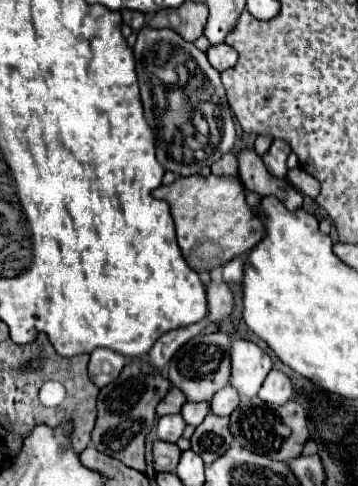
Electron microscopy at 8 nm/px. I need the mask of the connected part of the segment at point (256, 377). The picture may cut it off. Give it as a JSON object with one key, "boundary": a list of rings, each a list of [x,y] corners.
{"boundary":[[[237,339],[231,343],[231,381],[229,385],[239,391],[243,399],[251,399],[259,393],[267,373],[271,371],[271,359],[255,343]]]}

